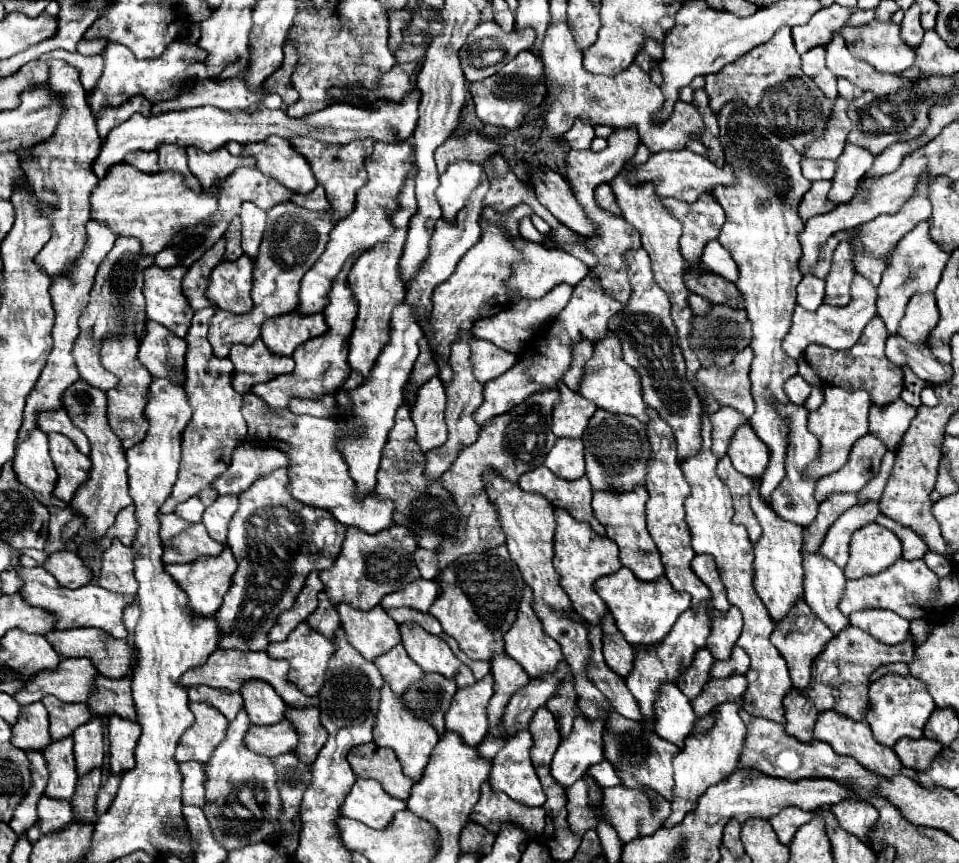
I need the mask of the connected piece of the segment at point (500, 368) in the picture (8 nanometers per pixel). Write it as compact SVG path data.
M473 340L473 374L482 384L506 372L517 358L487 340Z

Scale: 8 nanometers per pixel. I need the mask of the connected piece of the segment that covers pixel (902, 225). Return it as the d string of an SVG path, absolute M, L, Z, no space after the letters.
M921 180L915 188L915 194L901 206L897 214L877 216L877 220L871 220L859 226L861 234L857 236L863 242L867 252L871 252L873 256L885 258L899 242L899 238L903 238L919 222L927 220L929 214L931 214L929 186L927 186L927 180Z

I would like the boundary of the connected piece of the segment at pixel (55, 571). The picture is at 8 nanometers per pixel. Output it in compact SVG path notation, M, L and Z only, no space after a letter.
M53 552L47 556L43 568L55 576L65 588L81 588L91 582L91 572L73 552Z

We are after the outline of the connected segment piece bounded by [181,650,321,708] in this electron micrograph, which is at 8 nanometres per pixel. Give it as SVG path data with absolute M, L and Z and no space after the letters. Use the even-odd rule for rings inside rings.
M215 650L209 660L195 670L189 670L185 676L181 676L183 686L193 686L193 684L205 684L211 688L219 690L231 690L239 692L247 680L263 680L273 690L283 698L283 702L289 708L309 708L309 706L319 706L319 696L305 696L291 680L289 680L289 662L287 660L275 660L267 652L233 652L233 650Z

